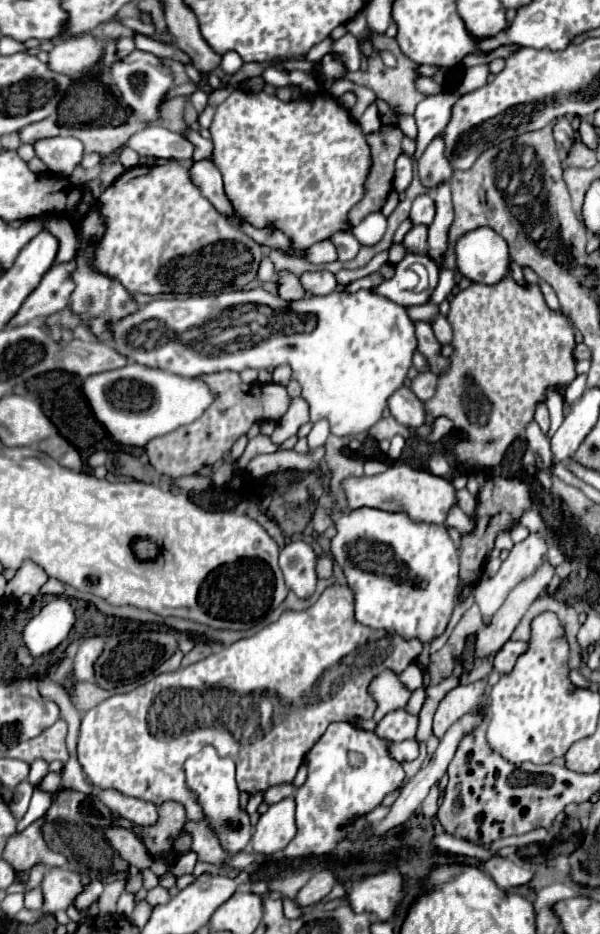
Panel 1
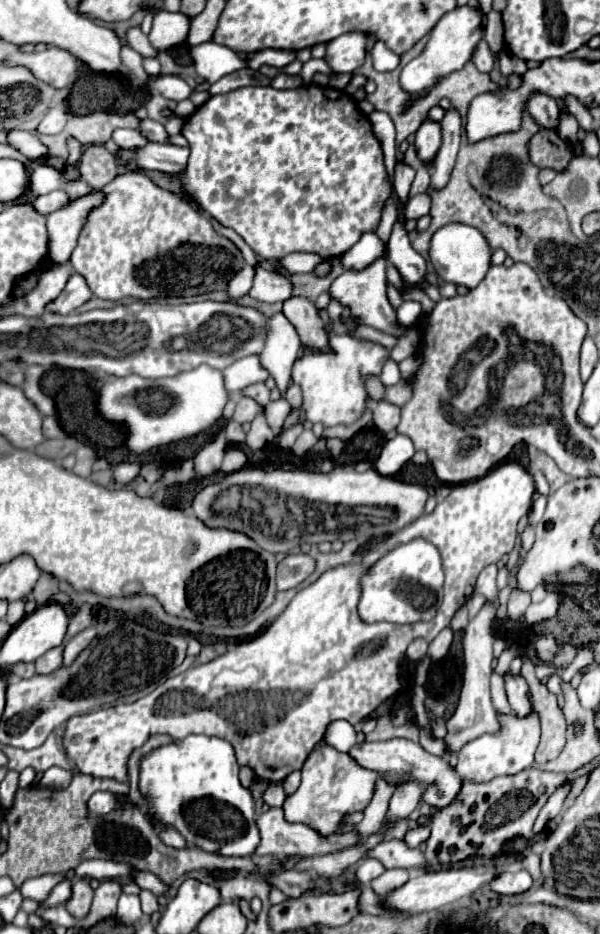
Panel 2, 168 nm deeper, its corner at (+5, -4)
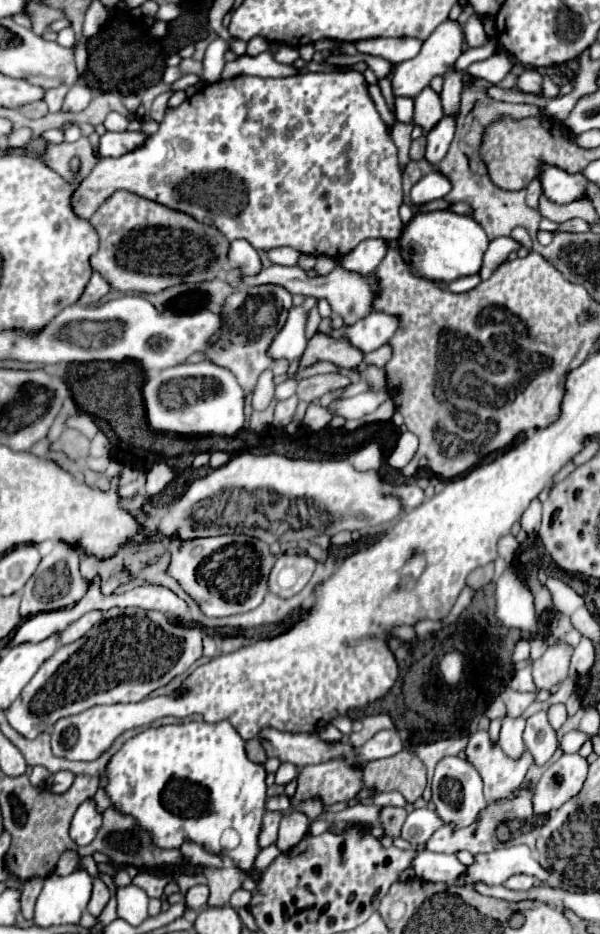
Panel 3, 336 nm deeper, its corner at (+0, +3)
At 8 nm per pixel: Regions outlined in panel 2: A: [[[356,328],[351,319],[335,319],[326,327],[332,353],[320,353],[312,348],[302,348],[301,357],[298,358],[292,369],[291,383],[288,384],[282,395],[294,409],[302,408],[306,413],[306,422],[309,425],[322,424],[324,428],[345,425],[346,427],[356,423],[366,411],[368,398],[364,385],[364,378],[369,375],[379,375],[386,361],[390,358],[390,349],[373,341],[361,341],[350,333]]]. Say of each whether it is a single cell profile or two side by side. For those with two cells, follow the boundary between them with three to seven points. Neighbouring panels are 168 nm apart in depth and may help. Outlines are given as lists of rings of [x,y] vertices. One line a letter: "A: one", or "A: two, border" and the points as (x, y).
A: two, border (291, 382), (296, 383), (301, 389), (302, 407)

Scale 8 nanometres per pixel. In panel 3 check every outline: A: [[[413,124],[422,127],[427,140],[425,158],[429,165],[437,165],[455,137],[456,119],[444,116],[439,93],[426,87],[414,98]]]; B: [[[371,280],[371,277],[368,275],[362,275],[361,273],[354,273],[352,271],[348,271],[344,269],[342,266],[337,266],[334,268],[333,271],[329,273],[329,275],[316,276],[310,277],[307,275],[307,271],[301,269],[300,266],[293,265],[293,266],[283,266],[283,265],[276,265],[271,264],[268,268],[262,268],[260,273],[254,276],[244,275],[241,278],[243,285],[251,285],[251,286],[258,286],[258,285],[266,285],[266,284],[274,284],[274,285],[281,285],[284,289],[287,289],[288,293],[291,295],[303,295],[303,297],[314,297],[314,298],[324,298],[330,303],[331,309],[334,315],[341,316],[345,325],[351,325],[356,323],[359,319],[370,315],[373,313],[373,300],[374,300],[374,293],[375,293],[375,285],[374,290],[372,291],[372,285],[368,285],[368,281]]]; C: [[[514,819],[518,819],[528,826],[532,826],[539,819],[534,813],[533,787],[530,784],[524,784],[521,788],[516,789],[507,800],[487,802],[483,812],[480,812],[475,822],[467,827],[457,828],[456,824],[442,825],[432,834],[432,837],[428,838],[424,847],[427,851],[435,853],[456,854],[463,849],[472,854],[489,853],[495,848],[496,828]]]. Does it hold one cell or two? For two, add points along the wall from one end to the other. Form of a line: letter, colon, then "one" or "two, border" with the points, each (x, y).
A: two, border (445, 116), (435, 124), (425, 133)
B: one
C: one

